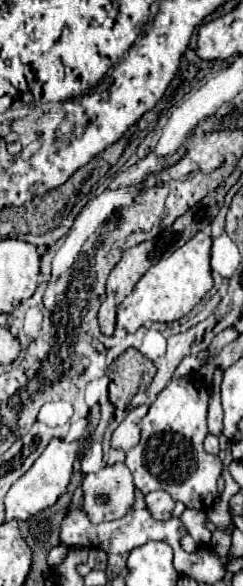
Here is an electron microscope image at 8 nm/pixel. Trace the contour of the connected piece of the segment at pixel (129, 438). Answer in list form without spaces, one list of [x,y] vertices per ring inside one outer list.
[[[138,406],[120,422],[120,426],[112,434],[112,442],[110,442],[112,448],[128,452],[130,448],[134,448],[138,444],[138,440],[140,440],[140,420],[146,416],[146,412],[148,412],[148,406]]]

